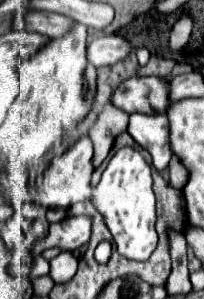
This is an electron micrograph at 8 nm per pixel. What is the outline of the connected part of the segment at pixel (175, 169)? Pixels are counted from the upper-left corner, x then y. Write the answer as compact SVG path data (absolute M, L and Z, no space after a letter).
M172 157L172 161L170 161L170 185L180 189L180 187L184 187L186 181L188 181L188 171L184 171L184 165L176 157Z

